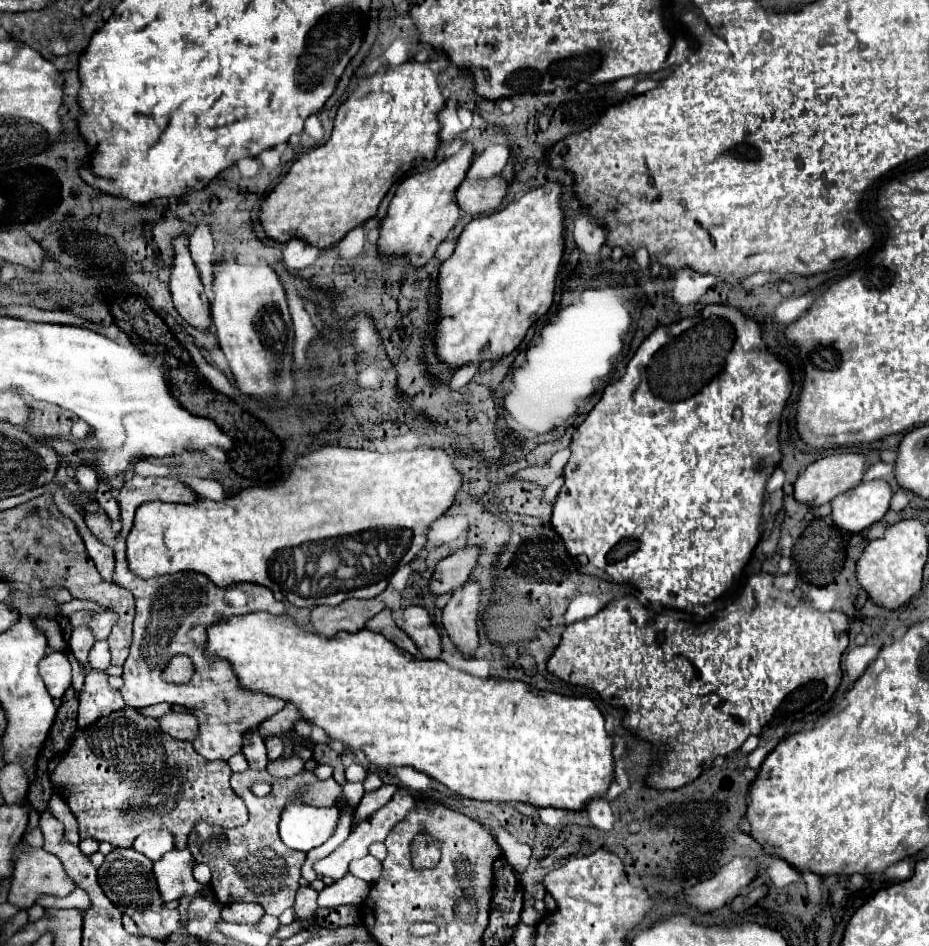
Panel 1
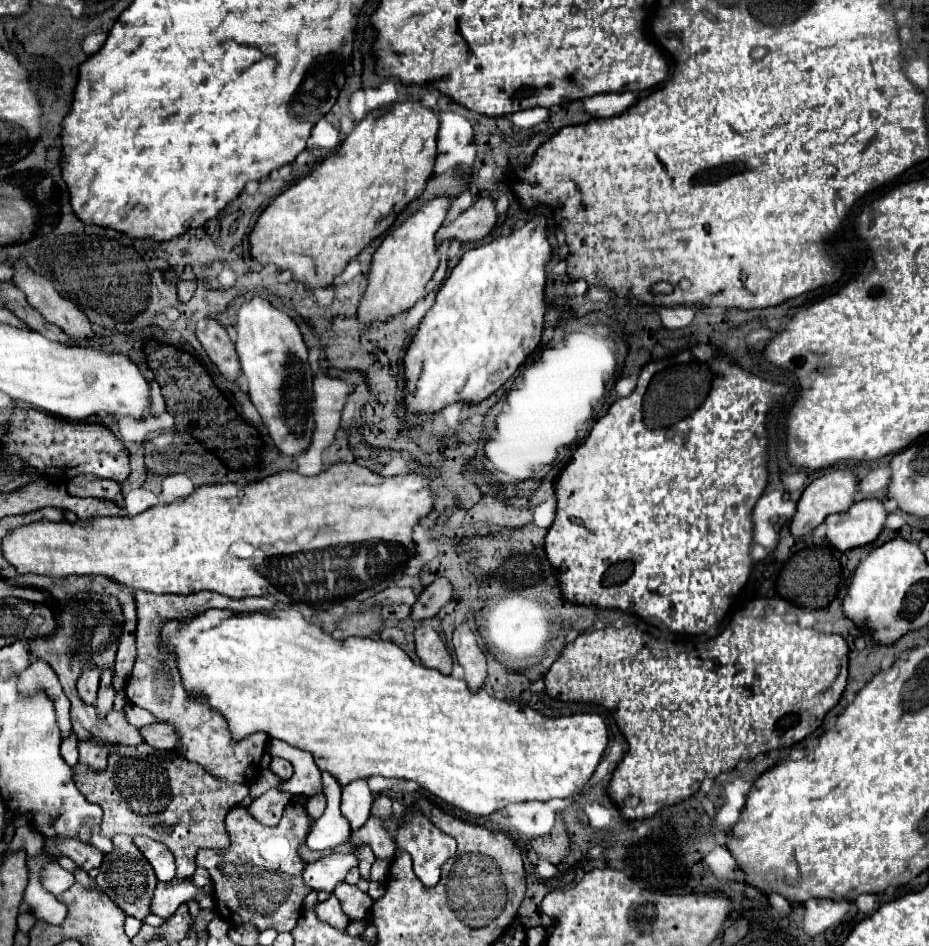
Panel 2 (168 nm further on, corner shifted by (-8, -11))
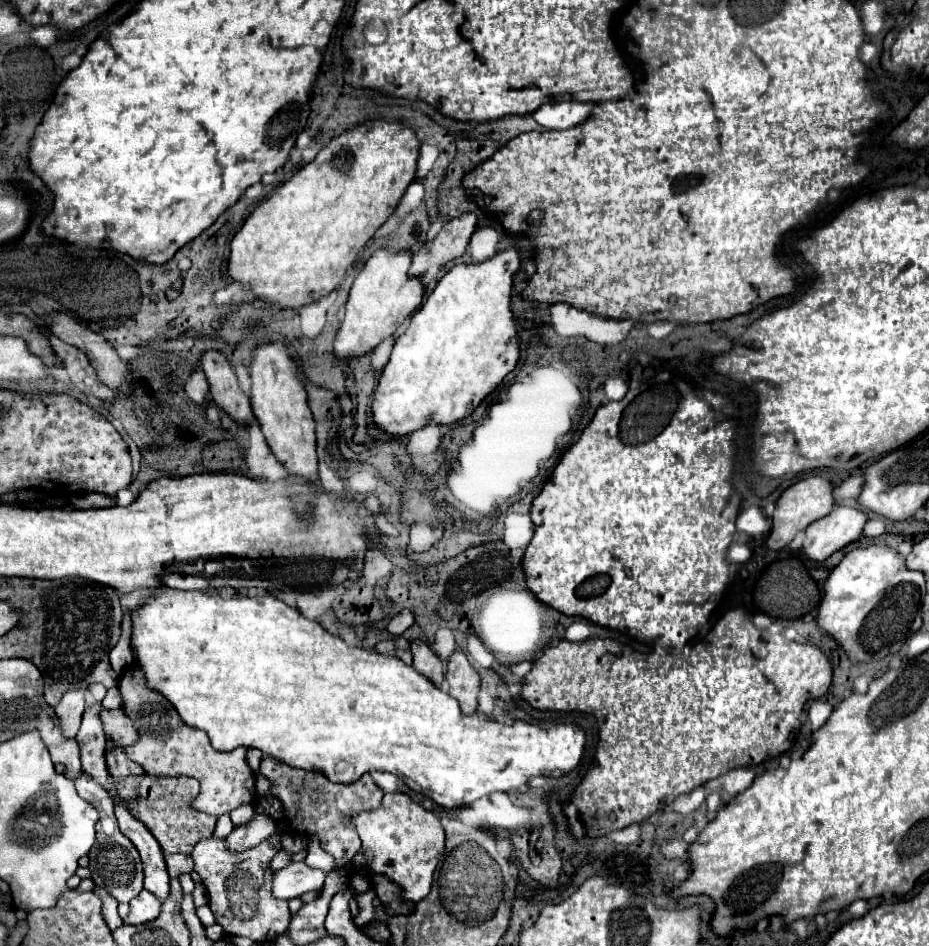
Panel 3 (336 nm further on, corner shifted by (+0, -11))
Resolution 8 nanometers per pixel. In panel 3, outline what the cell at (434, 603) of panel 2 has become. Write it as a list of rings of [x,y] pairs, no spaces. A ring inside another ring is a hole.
[[[402,609],[402,611],[400,611],[398,615],[394,615],[392,621],[388,623],[388,631],[390,631],[392,635],[402,635],[414,621],[416,621],[416,619],[414,619],[414,613],[412,613],[410,609]]]

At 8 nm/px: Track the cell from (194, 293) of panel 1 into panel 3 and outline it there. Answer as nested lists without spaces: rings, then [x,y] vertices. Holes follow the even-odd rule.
[[[206,351],[202,355],[202,369],[210,383],[210,393],[214,401],[238,423],[248,423],[254,419],[248,395],[238,387],[236,373],[230,361],[220,351]]]

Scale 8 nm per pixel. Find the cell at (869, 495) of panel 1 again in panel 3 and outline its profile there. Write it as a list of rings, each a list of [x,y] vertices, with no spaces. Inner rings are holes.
[[[836,505],[826,517],[806,527],[806,541],[802,549],[810,559],[824,561],[848,543],[860,539],[866,521],[868,515],[864,511]]]

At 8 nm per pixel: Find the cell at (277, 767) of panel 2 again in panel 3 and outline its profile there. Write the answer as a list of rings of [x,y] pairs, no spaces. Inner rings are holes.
[[[272,757],[262,759],[260,773],[266,775],[274,783],[270,795],[278,797],[284,805],[286,819],[282,821],[282,825],[284,825],[286,833],[290,831],[290,833],[298,833],[298,835],[304,835],[304,833],[320,835],[322,849],[328,851],[334,859],[350,861],[358,853],[362,841],[352,827],[352,815],[378,809],[382,795],[384,795],[372,781],[372,775],[362,775],[352,785],[334,785],[320,773],[294,769]]]

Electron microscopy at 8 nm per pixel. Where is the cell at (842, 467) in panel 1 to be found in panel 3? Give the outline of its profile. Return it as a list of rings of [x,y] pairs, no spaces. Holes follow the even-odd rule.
[[[808,477],[808,479],[802,479],[798,483],[794,483],[792,487],[788,487],[778,503],[776,503],[776,511],[774,511],[774,517],[772,517],[772,531],[770,531],[770,537],[766,541],[766,545],[770,549],[782,549],[786,547],[794,535],[802,529],[806,529],[812,521],[828,515],[834,507],[834,483],[824,479],[824,477]]]

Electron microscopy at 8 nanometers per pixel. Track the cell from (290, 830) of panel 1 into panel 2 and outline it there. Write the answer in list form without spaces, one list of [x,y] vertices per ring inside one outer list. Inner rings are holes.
[[[321,772],[323,793],[328,799],[324,815],[314,821],[314,827],[306,839],[308,847],[314,851],[322,851],[326,847],[334,847],[338,843],[344,843],[350,835],[350,823],[340,813],[340,799],[342,788],[328,772]]]

